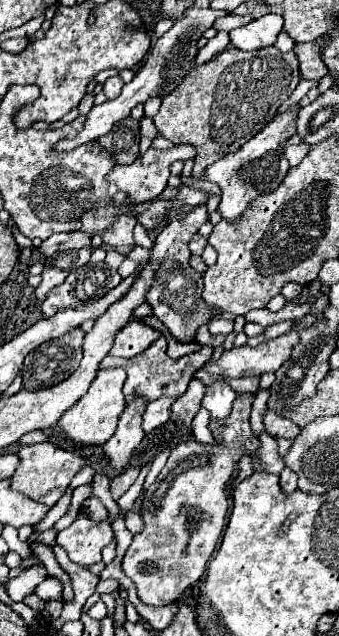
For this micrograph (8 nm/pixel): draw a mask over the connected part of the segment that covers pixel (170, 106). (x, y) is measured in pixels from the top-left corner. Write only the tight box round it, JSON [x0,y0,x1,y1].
[152,46,300,180]

